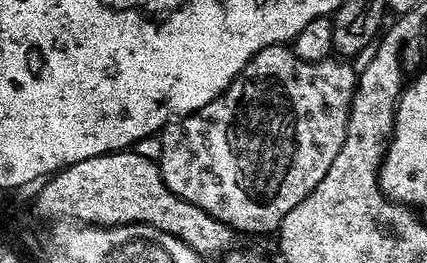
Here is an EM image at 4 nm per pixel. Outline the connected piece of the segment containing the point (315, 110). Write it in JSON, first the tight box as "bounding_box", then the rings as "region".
{"bounding_box":[158,45,358,235],"region":[[[288,45],[262,49],[240,70],[232,84],[214,101],[210,101],[210,105],[198,109],[192,115],[168,123],[164,126],[164,130],[159,132],[162,153],[158,162],[162,181],[166,181],[170,193],[182,197],[182,201],[190,201],[190,205],[198,205],[198,209],[206,209],[210,217],[222,221],[235,232],[246,231],[252,235],[264,235],[267,231],[275,232],[279,228],[282,217],[286,217],[286,213],[290,213],[290,209],[294,209],[294,205],[303,201],[314,189],[314,185],[318,185],[318,181],[326,177],[326,169],[330,169],[334,157],[338,157],[338,149],[342,149],[342,141],[346,141],[348,114],[352,112],[352,98],[356,92],[357,82],[358,76],[351,62],[329,57],[317,63],[308,63],[305,59],[299,59],[295,50]]]}

